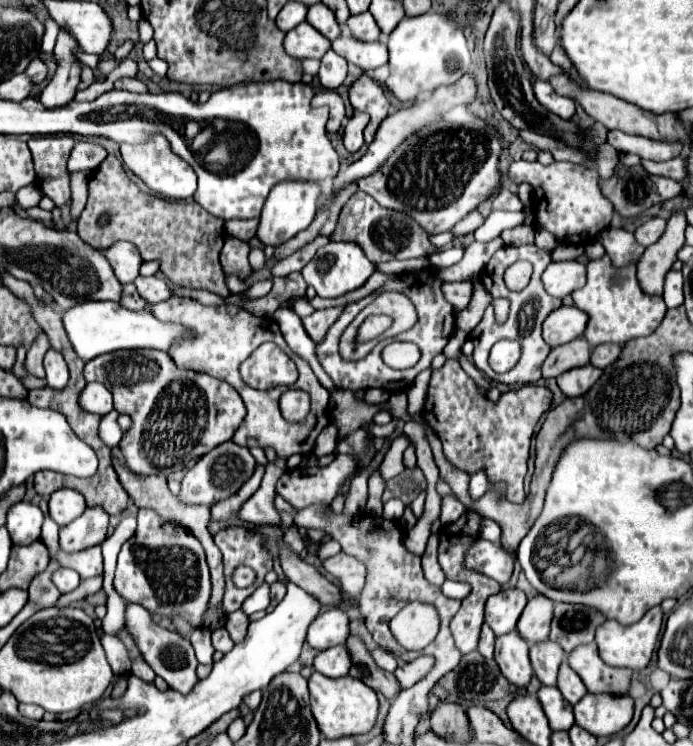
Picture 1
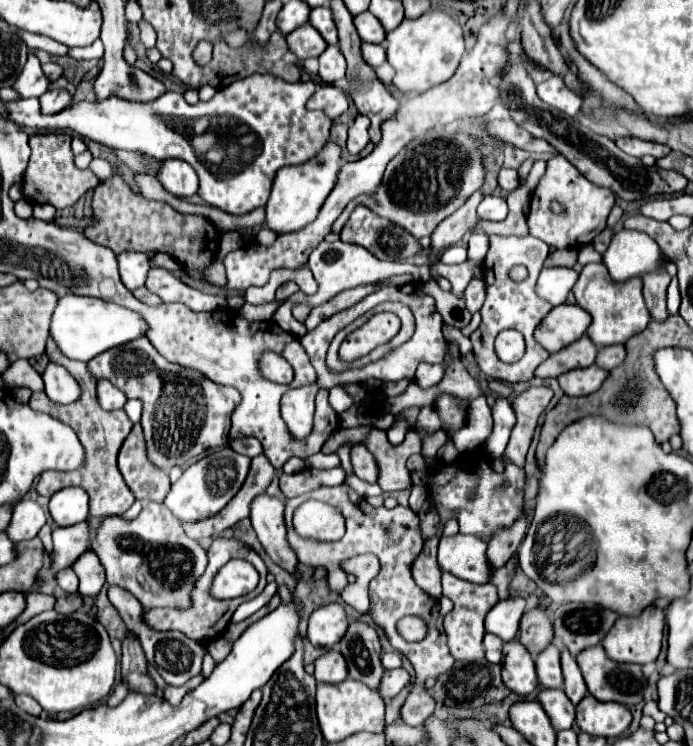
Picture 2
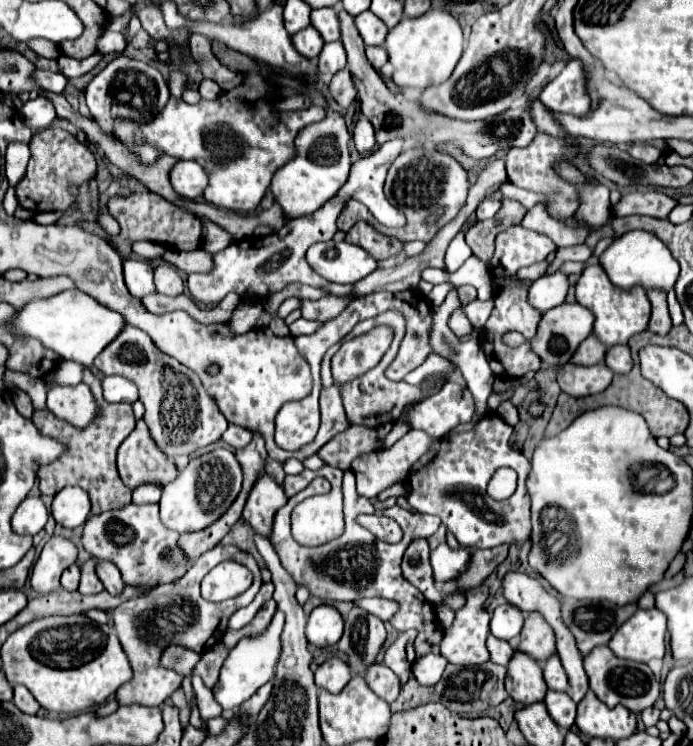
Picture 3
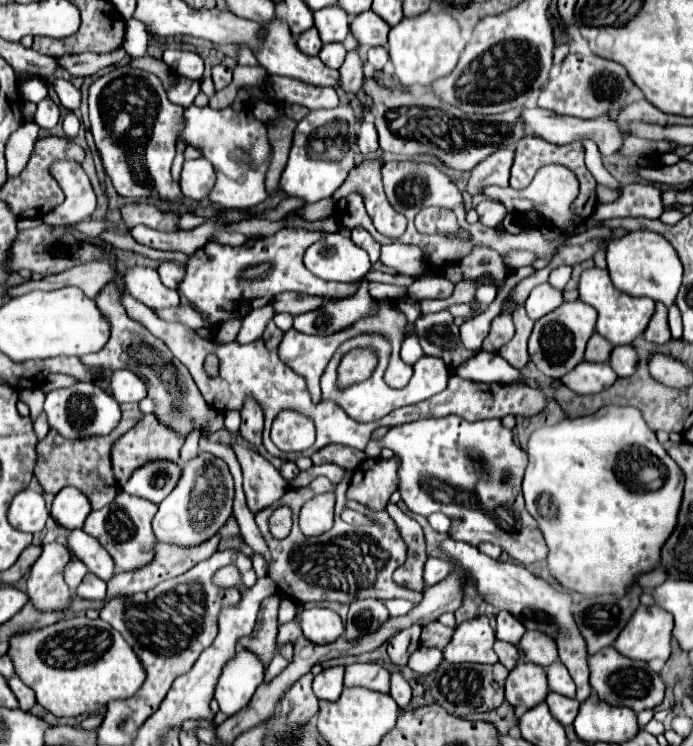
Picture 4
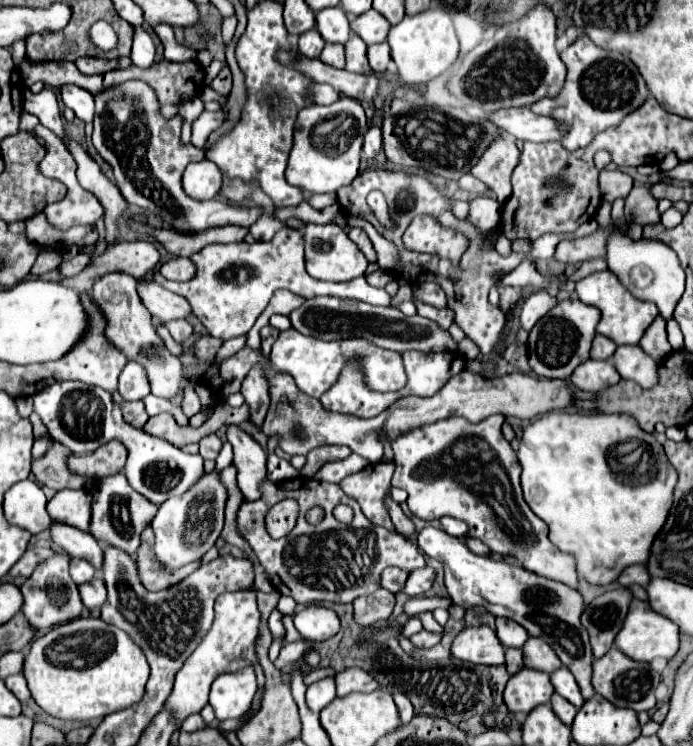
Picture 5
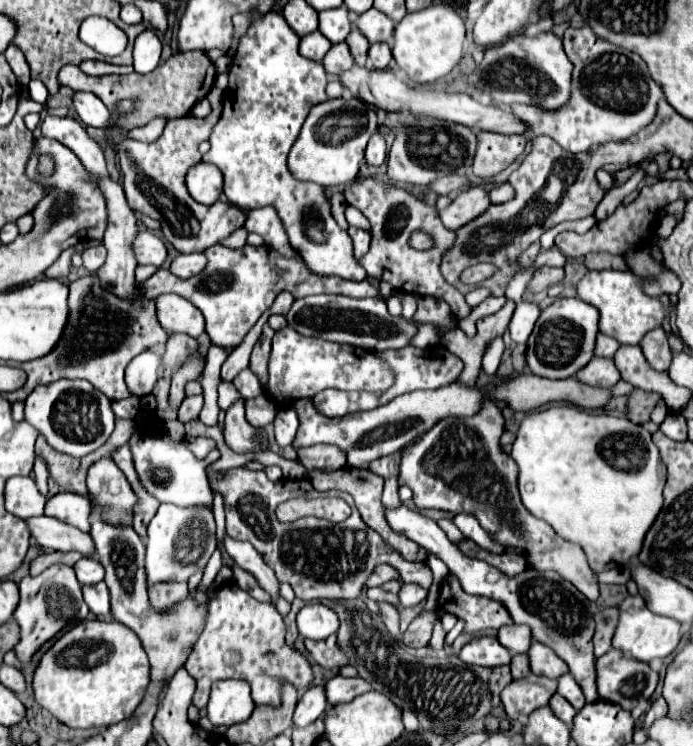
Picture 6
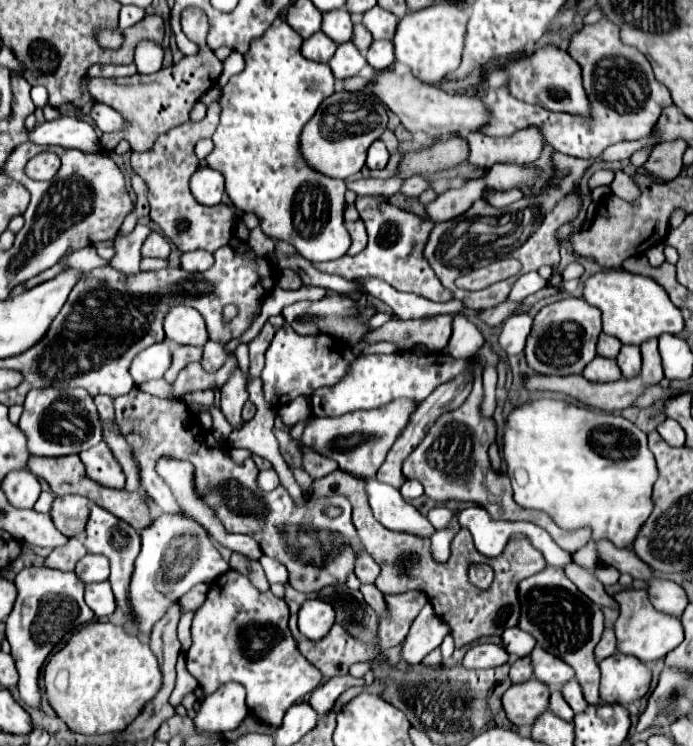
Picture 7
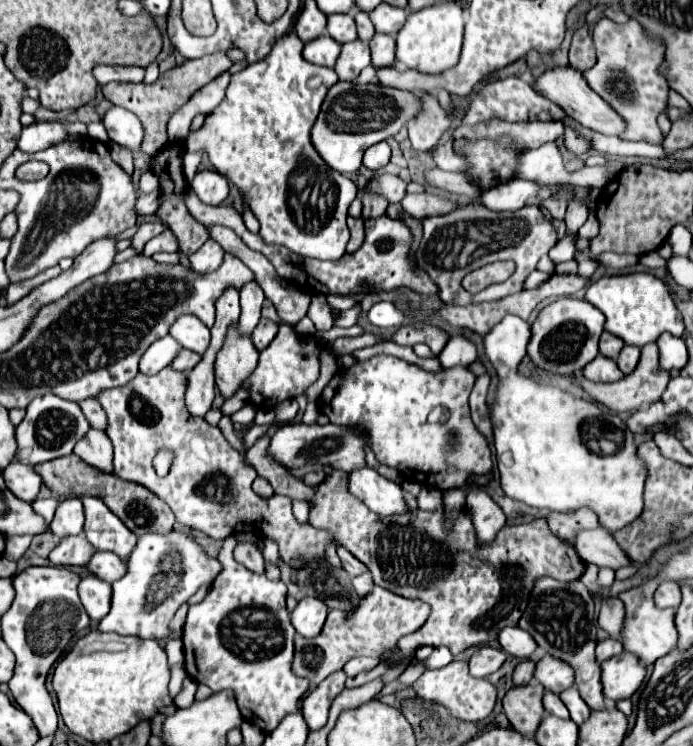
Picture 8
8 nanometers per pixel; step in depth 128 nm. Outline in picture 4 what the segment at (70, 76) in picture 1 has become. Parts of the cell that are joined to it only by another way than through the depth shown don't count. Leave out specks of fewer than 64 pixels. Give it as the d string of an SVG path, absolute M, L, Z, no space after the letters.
M50 96L44 98L42 102L38 102L38 110L34 114L34 122L40 128L54 128L58 124L58 118L60 118L60 110L58 110L56 102Z

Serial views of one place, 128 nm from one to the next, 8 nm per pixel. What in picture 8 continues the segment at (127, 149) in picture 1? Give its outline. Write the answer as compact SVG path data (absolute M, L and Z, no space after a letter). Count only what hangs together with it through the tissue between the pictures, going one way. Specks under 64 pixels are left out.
M204 170L198 172L190 184L190 188L196 192L196 196L204 202L204 204L212 204L212 206L220 206L230 192L228 180L224 176L220 176L214 170Z

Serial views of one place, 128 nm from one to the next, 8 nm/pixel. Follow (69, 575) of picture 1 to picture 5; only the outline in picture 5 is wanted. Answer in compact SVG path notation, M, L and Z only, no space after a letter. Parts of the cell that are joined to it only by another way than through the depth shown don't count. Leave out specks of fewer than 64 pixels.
M74 558L70 560L70 576L76 584L84 584L96 576L96 568L92 568L92 564L88 564L86 560Z

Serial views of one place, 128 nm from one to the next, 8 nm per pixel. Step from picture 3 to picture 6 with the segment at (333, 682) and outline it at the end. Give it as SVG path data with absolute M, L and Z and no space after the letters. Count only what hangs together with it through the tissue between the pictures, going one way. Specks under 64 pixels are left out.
M310 686L304 696L298 700L296 710L294 710L294 726L304 728L312 724L316 718L320 718L326 712L326 696L324 696L324 686Z

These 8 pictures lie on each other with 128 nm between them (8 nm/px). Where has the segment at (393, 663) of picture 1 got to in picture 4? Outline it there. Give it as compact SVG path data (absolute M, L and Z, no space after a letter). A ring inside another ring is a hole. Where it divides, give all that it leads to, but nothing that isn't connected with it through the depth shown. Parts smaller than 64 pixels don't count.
M410 626L388 640L388 656L396 666L406 666L408 656L418 648L420 626ZM392 674L390 680L390 696L396 700L400 708L404 708L410 702L410 686L400 674Z

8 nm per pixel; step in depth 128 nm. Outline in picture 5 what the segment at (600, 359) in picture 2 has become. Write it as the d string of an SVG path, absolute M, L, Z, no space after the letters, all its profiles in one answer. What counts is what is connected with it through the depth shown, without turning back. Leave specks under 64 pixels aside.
M622 345L616 348L612 362L624 380L632 380L642 388L656 386L656 362L639 345Z

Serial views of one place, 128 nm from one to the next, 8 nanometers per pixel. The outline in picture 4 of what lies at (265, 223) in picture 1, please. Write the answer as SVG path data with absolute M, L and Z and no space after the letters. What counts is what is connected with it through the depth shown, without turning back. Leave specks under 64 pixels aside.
M340 104L330 110L312 110L302 118L294 130L294 144L280 178L280 188L290 196L304 198L308 204L330 198L354 168L356 124L358 120L348 104Z

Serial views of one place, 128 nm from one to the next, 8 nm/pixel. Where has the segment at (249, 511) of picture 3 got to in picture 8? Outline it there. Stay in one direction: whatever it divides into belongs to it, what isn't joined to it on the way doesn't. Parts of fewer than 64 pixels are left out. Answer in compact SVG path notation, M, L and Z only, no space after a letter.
M232 322L214 364L214 378L222 396L230 398L240 388L242 380L254 372L256 364L258 350L252 344L250 334L242 334L238 330L238 322Z

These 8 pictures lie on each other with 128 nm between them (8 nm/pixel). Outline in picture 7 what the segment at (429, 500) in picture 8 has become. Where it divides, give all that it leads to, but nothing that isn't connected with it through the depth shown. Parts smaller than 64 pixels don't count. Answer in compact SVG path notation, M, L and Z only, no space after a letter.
M436 506L436 508L432 508L432 510L428 512L428 520L430 520L430 524L432 524L436 530L446 528L446 524L450 522L450 518L452 518L452 510L448 510L446 506Z

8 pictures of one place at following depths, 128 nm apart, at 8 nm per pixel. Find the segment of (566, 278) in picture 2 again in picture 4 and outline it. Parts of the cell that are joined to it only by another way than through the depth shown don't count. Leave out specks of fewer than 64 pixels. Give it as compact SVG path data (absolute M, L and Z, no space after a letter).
M540 284L530 292L524 306L526 306L526 314L532 320L540 320L548 312L556 310L560 304L562 304L562 292L554 290L550 284Z

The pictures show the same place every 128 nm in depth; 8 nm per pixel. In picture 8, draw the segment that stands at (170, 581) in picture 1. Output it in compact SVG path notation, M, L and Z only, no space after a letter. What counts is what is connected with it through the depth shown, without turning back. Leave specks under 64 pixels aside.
M90 428L88 436L78 440L74 454L78 454L84 462L100 468L102 472L112 472L112 442L104 430Z

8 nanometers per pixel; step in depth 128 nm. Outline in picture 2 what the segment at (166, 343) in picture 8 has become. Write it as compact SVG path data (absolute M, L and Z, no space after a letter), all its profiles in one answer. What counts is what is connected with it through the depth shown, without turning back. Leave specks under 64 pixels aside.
M98 380L98 402L104 410L116 410L116 408L124 408L124 404L128 402L128 398L124 396L124 392L120 392L120 388L116 388L110 380Z

